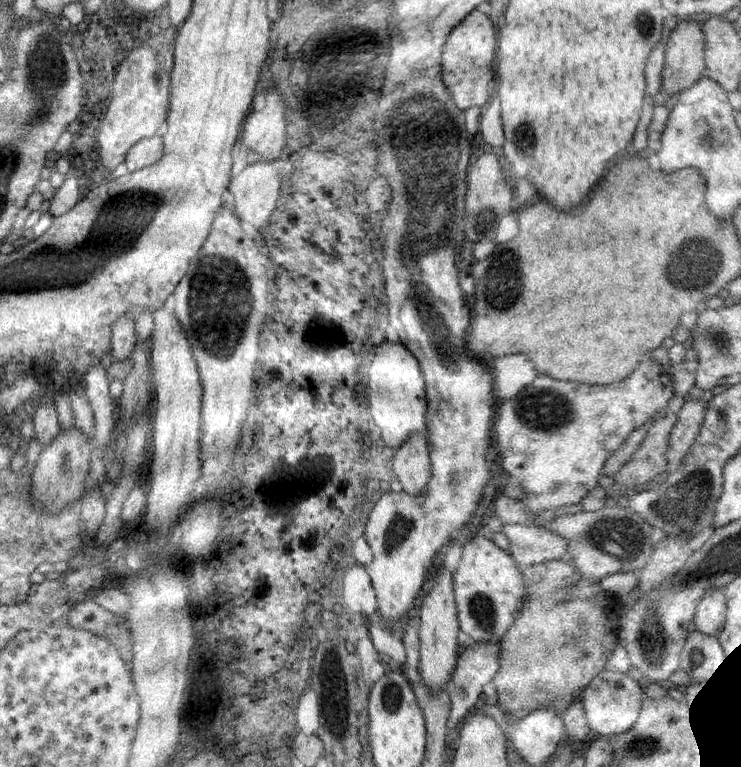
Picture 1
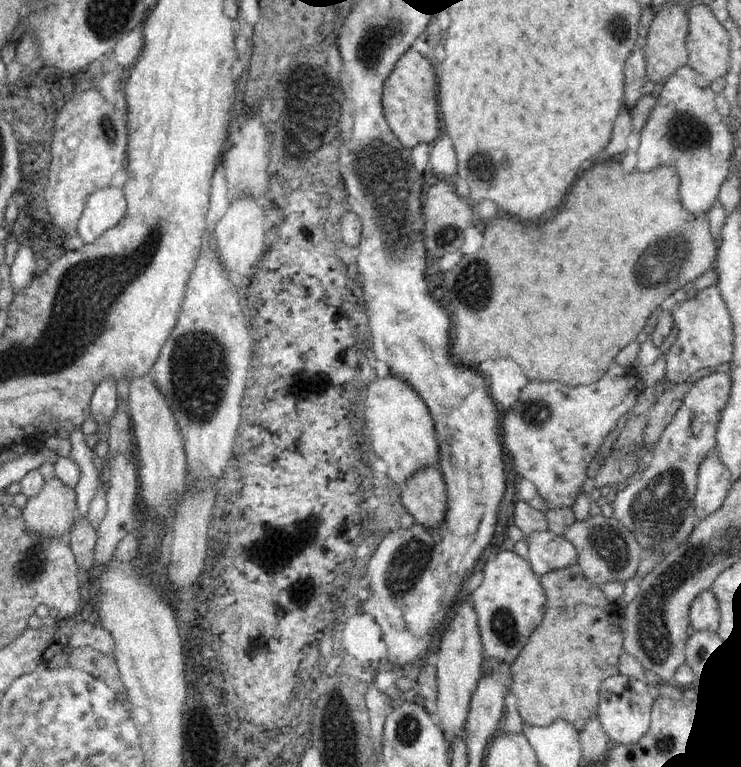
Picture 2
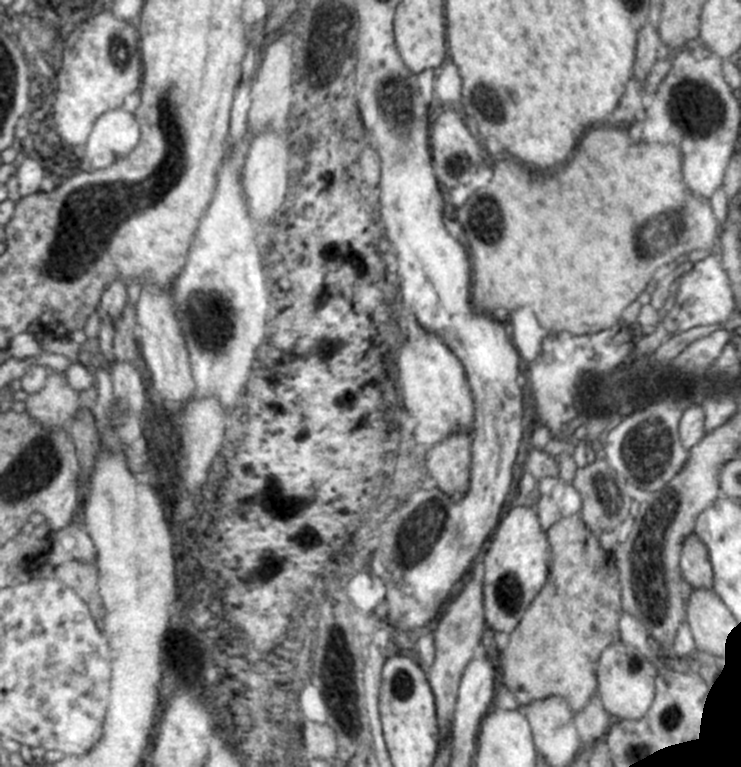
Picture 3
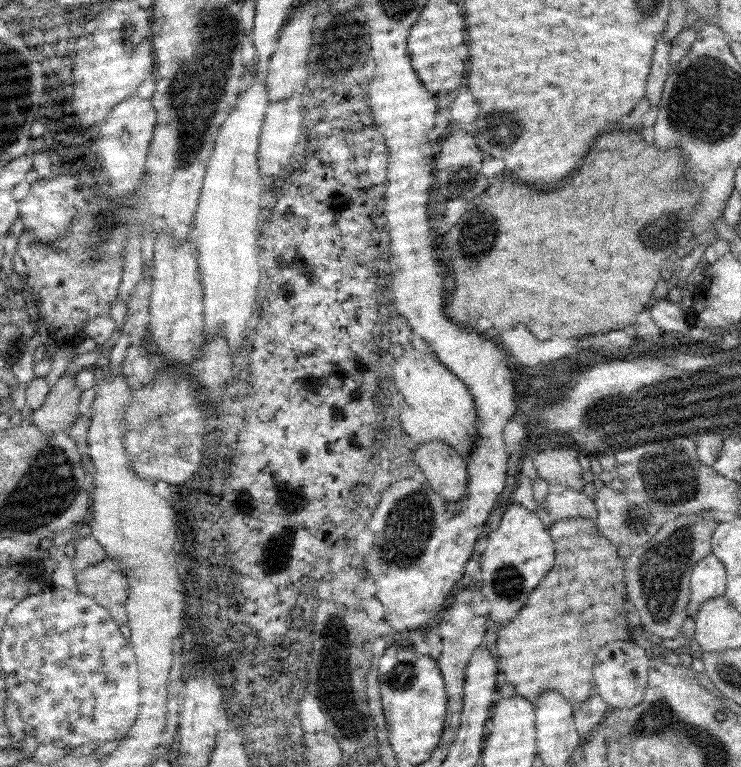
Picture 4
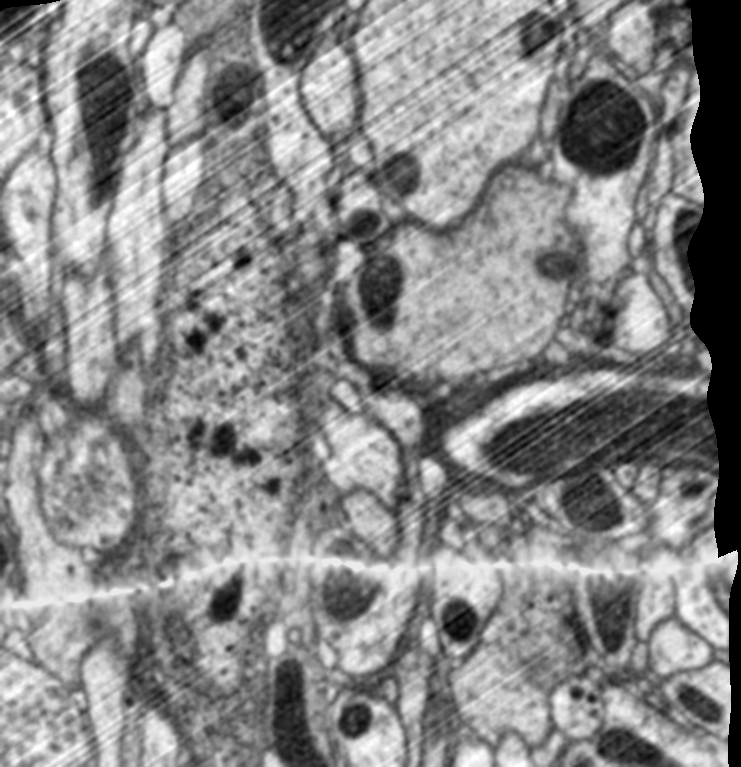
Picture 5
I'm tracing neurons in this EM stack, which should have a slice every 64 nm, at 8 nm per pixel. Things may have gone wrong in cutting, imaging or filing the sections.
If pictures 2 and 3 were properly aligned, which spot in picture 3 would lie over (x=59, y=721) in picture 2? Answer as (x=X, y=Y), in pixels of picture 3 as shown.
(x=26, y=643)

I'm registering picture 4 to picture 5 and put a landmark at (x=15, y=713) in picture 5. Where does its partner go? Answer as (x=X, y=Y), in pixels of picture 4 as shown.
(x=61, y=645)

